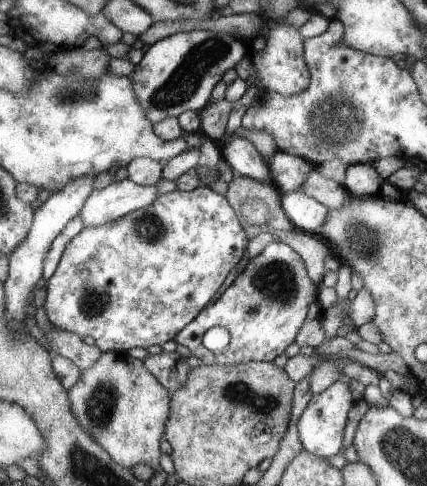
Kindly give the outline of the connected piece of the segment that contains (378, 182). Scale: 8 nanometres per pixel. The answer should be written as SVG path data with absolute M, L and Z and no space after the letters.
M368 163L347 167L342 185L354 197L374 197L386 187L386 180Z

